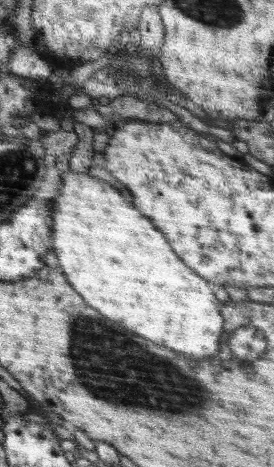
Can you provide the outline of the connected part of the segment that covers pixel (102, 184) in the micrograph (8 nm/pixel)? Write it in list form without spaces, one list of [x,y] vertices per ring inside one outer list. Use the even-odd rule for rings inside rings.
[[[73,170],[62,176],[61,189],[52,199],[54,215],[54,247],[59,267],[64,277],[77,293],[101,309],[111,321],[123,323],[137,335],[175,349],[179,353],[191,355],[195,359],[209,357],[219,349],[219,337],[223,333],[223,317],[217,309],[217,299],[209,281],[191,271],[169,247],[167,239],[155,229],[155,225],[141,215],[123,195],[106,181]]]

